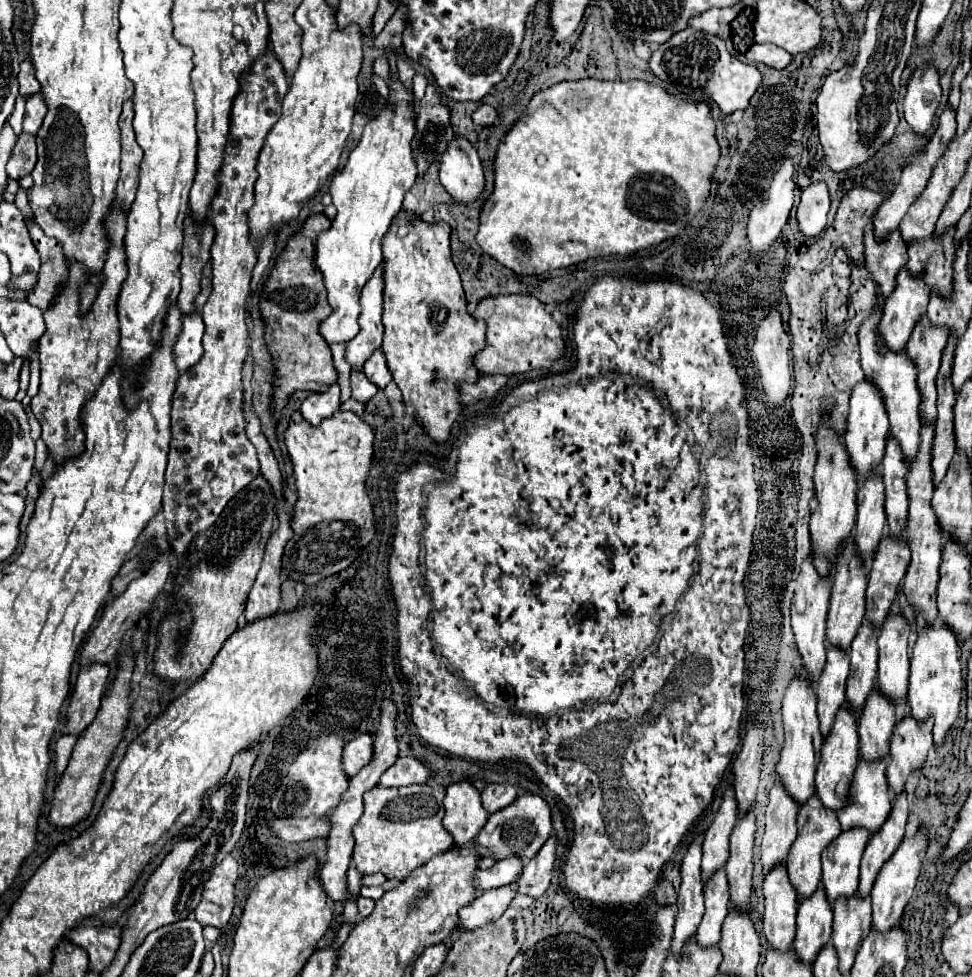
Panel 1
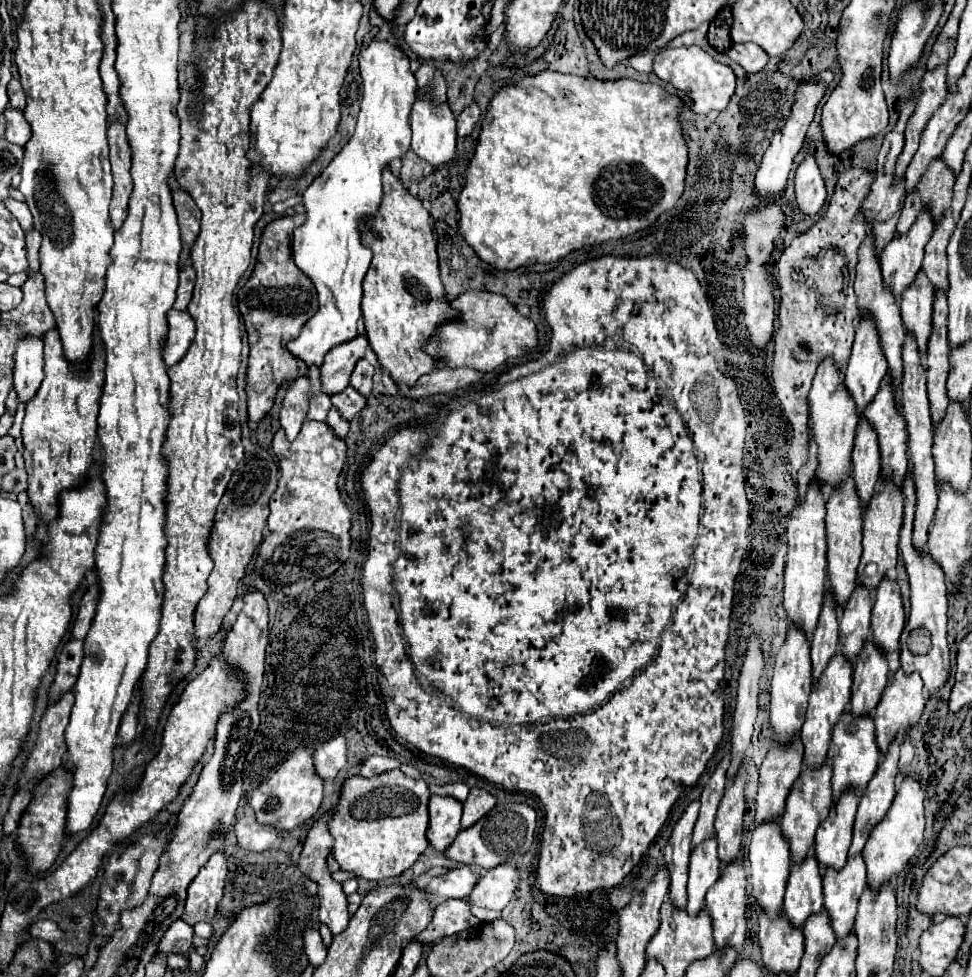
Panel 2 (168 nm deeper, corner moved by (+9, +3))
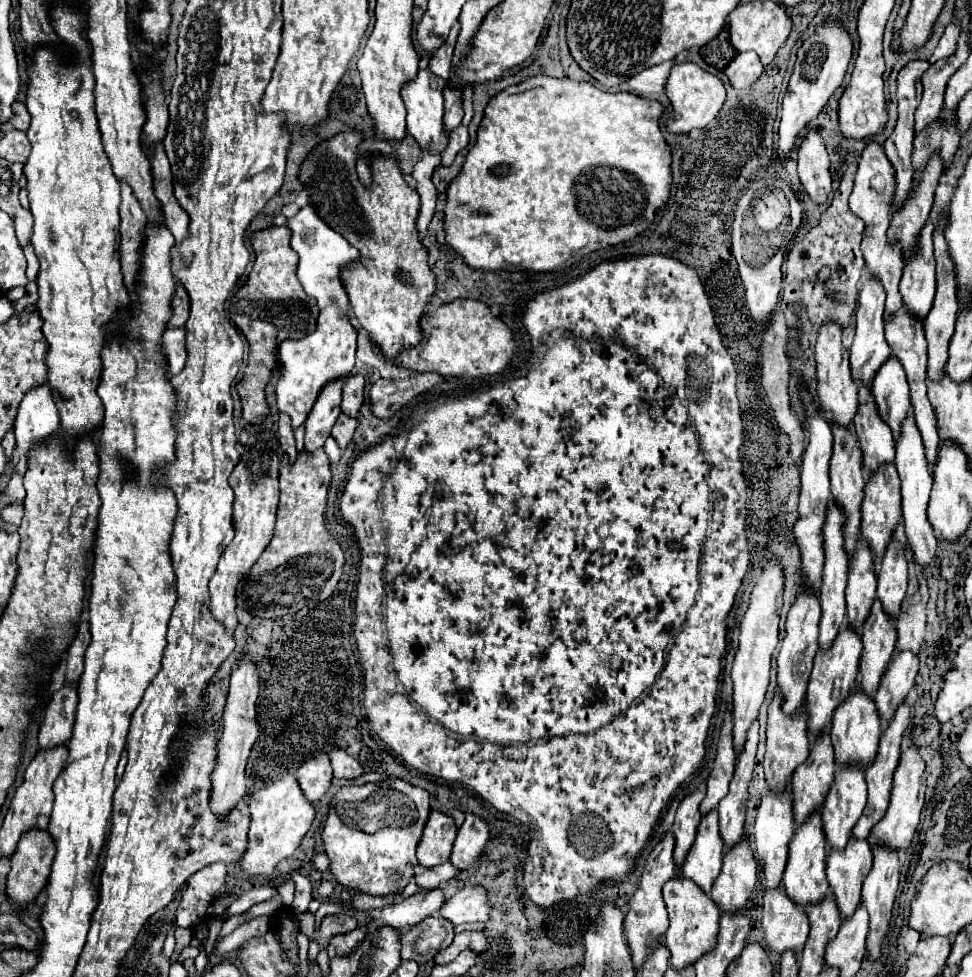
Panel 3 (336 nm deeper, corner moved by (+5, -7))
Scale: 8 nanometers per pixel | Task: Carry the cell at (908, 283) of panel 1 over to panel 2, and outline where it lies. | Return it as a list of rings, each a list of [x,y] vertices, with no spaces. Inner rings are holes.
[[[922,209],[918,223],[914,223],[914,227],[910,227],[906,235],[894,235],[894,241],[882,249],[882,277],[886,287],[894,293],[894,297],[900,297],[910,287],[910,283],[914,283],[922,267],[924,247],[930,241],[932,233],[934,223],[930,219],[930,213]]]

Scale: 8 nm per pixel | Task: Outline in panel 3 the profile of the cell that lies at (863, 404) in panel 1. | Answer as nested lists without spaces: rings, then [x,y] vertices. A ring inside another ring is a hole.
[[[868,277],[868,281],[862,285],[858,293],[858,311],[856,311],[856,337],[850,347],[850,365],[852,365],[852,377],[854,381],[872,385],[874,373],[880,369],[880,365],[890,357],[890,347],[884,339],[884,289],[878,285],[876,277]]]

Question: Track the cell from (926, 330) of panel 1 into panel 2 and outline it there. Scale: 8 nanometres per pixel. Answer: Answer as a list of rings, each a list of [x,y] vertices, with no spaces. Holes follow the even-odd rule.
[[[922,271],[918,273],[918,279],[906,289],[900,297],[900,309],[902,309],[902,323],[904,329],[914,335],[920,357],[928,351],[928,339],[932,335],[932,311],[934,311],[934,289],[930,287],[930,281]]]

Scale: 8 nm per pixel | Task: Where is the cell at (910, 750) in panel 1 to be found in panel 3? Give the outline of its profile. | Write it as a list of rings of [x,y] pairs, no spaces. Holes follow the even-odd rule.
[[[894,651],[886,673],[880,679],[878,693],[874,695],[878,713],[884,721],[894,717],[894,709],[906,699],[914,677],[918,673],[918,657],[912,651]]]

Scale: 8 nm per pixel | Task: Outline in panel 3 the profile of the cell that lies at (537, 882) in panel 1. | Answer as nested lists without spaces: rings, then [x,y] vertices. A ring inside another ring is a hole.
[[[464,887],[458,893],[446,897],[442,907],[438,909],[438,917],[450,921],[452,925],[486,921],[488,913],[490,905],[486,903],[486,891],[482,887]]]

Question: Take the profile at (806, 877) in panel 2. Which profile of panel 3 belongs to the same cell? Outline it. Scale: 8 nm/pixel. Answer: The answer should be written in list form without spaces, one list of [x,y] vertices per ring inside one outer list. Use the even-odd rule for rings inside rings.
[[[814,811],[802,825],[798,825],[790,845],[788,845],[788,865],[784,869],[784,889],[790,899],[794,899],[800,907],[808,903],[818,903],[824,899],[828,891],[826,881],[826,837],[822,829],[820,813]]]

